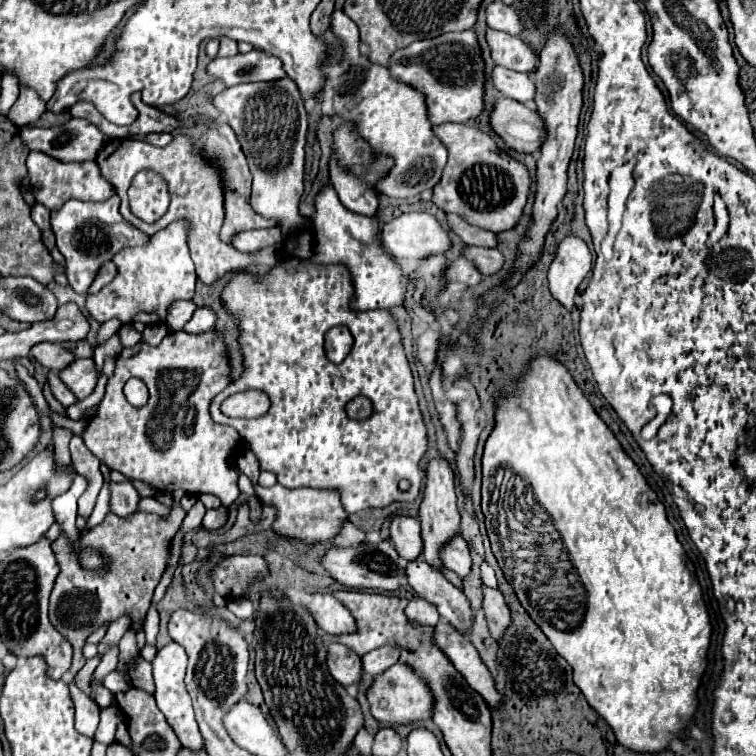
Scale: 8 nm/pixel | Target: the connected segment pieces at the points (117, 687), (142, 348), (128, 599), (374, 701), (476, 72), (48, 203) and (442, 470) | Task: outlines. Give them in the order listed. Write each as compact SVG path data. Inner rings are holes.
M114 670L114 672L110 672L108 676L104 676L102 686L108 688L110 692L114 692L114 694L116 694L116 692L124 692L124 690L130 688L130 676L128 676L126 672Z
M180 330L168 334L160 346L150 346L141 340L132 348L124 348L116 358L114 374L108 378L106 394L96 414L90 418L88 428L82 434L86 448L94 456L104 460L112 470L118 470L128 478L142 480L158 492L174 492L174 490L184 490L188 494L208 492L218 496L224 506L230 506L240 496L236 482L238 470L228 464L228 458L236 452L238 434L234 428L222 428L214 424L214 420L210 418L212 398L230 384L228 378L230 368L226 364L224 346L216 338L218 338L216 332L190 336ZM132 376L142 378L150 392L150 398L142 408L132 406L122 392L124 382Z
M178 504L172 506L168 518L158 518L150 512L136 512L130 518L118 518L110 514L100 526L82 534L80 548L98 546L100 554L108 558L106 572L84 570L80 566L80 552L72 550L64 534L52 542L52 550L56 552L56 558L60 562L60 576L50 596L50 622L74 646L74 660L64 680L72 680L72 674L76 674L86 664L82 648L86 644L86 638L96 628L116 620L122 614L132 614L132 620L146 616L154 588L160 582L162 572L166 570L170 540L178 532L184 516L186 512Z
M394 664L384 674L380 674L368 690L368 702L372 716L386 726L398 724L416 724L422 720L430 720L434 712L434 694L430 686L408 666L408 664Z
M462 30L442 34L432 40L414 42L404 50L394 52L388 68L396 80L406 82L426 94L428 116L432 124L470 122L476 120L484 110L484 60L474 30Z
M30 152L28 156L28 174L30 174L30 186L34 192L34 198L42 202L48 210L60 208L66 200L70 198L80 198L80 200L106 200L114 196L114 186L100 176L100 168L96 162L60 162L44 152Z
M444 458L430 460L428 466L428 476L426 476L426 488L424 488L424 498L420 504L420 522L422 522L422 540L424 540L424 560L434 568L442 570L444 564L440 560L440 550L446 546L454 536L460 532L460 512L456 508L456 492L454 492L454 474L450 464Z

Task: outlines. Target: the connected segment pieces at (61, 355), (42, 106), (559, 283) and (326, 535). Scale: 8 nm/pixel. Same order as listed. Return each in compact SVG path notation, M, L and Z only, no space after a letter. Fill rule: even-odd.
M42 342L42 344L34 346L32 356L42 366L46 366L48 370L56 370L56 372L66 368L70 362L74 362L74 356L70 356L70 352L66 352L66 348L62 348L62 344L54 344L54 342Z
M20 86L20 96L8 112L8 118L18 126L34 124L46 110L46 102L40 100L38 92L30 86Z
M568 234L562 240L556 258L548 270L550 292L566 310L574 308L576 290L590 270L592 270L592 254L586 242L580 240L578 236Z
M250 450L242 452L236 458L236 462L238 462L238 468L250 478L254 492L258 496L258 502L270 504L276 508L276 520L272 524L272 530L276 534L290 540L300 540L306 544L320 544L320 542L332 542L342 532L342 526L348 522L348 512L342 508L338 492L318 490L318 488L282 488L282 484L264 488L258 484L258 460Z

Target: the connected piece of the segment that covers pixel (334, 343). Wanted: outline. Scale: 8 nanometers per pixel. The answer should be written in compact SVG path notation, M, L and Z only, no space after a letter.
M332 328L332 330L326 332L326 336L324 336L326 356L328 356L334 364L340 364L340 362L348 356L350 346L352 346L352 334L350 334L348 328Z

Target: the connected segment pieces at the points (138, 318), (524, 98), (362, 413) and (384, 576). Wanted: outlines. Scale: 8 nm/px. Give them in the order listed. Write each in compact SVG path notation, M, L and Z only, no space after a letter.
M172 222L162 232L156 232L148 244L138 248L124 248L114 256L118 276L98 294L90 294L86 310L90 318L106 322L118 318L122 324L156 324L166 320L166 308L174 300L190 300L194 296L196 272L188 250L188 222Z
M496 66L496 70L494 70L494 82L496 82L496 88L504 96L508 96L512 100L518 100L518 102L530 102L530 100L534 100L536 86L534 86L534 82L532 82L532 78L528 74Z
M354 398L352 402L348 402L346 410L348 410L350 418L362 420L362 418L368 418L372 414L372 404L368 398Z
M390 542L380 544L358 544L350 548L332 548L324 558L324 568L330 572L330 576L350 588L366 588L366 590L388 590L394 592L402 586L406 586L406 568L398 552L390 546Z

